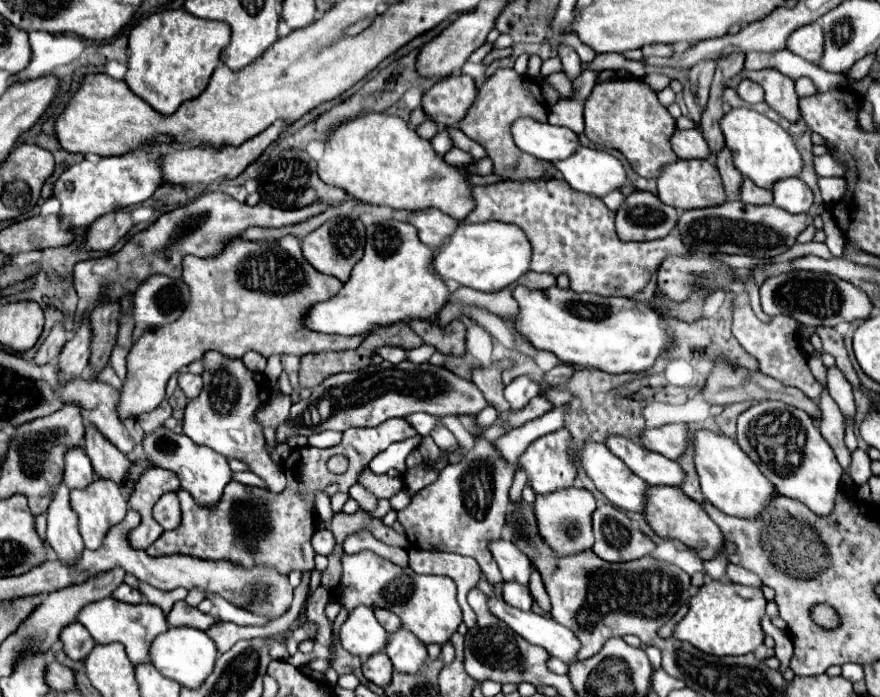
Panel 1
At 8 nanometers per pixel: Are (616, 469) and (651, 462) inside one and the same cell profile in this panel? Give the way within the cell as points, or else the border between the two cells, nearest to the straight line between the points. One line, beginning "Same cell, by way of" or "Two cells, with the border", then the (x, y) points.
Two cells, with the border (605, 444), (610, 449), (610, 452), (613, 452), (613, 455), (618, 456), (636, 476), (645, 480), (651, 487)

